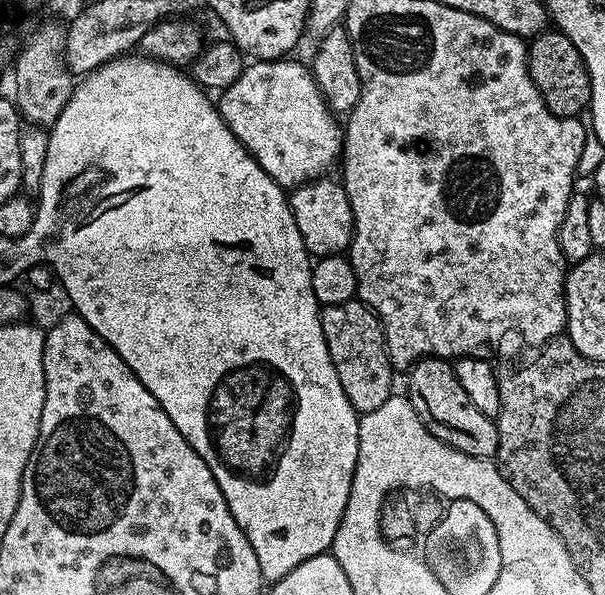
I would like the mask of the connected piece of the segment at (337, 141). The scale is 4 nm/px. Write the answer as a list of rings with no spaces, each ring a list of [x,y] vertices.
[[[295,58],[277,60],[255,60],[244,67],[241,78],[233,86],[224,88],[217,100],[219,113],[233,130],[233,134],[243,143],[245,150],[285,190],[294,190],[308,180],[326,177],[331,167],[336,167],[343,151],[344,129],[337,121],[336,113],[327,107],[323,91],[317,86],[311,69],[306,63],[298,64]]]

